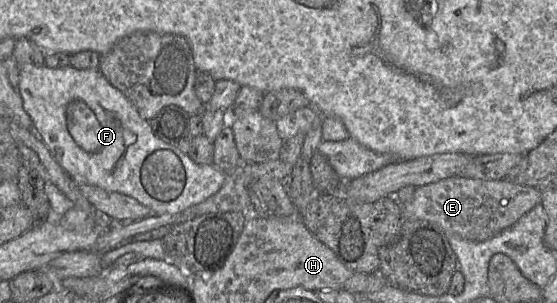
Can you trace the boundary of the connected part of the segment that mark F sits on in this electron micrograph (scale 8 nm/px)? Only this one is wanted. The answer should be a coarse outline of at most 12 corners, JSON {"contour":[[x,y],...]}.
{"contour":[[20,66],[33,131],[76,183],[154,214],[226,174],[156,137],[99,69]]}

